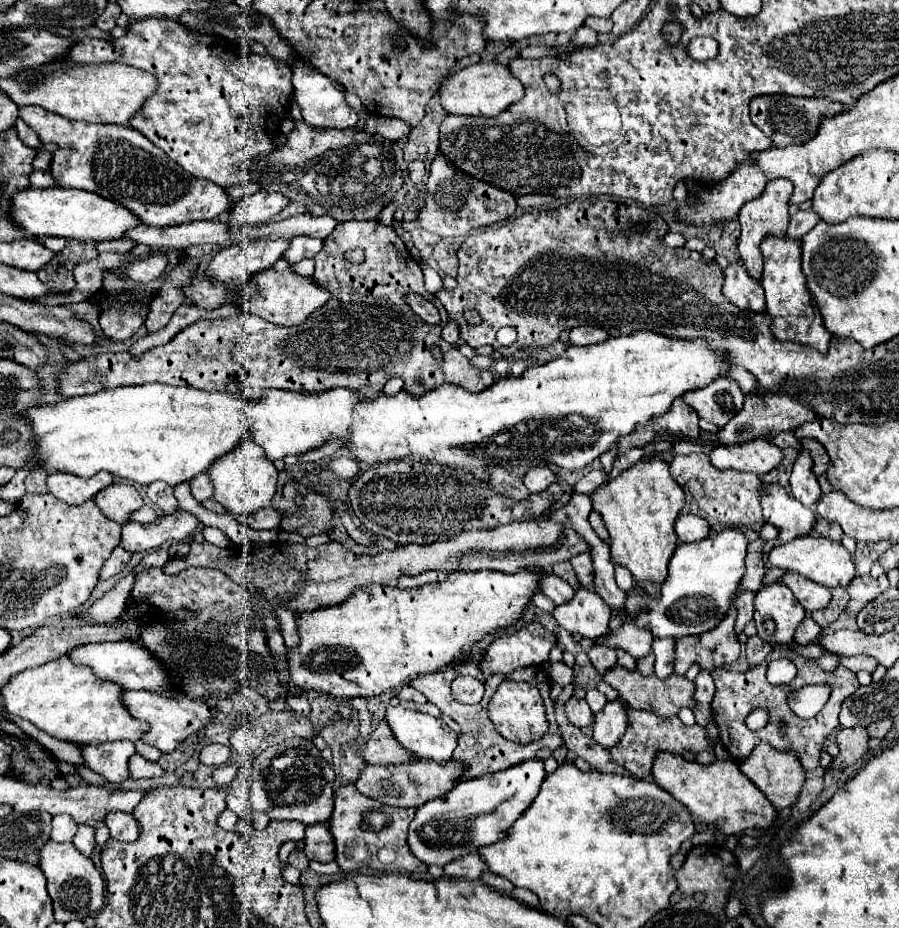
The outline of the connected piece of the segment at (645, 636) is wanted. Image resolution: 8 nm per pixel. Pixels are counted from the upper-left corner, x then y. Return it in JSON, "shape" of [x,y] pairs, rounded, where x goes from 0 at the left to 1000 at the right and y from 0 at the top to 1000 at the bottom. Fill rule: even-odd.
{"shape":[[[697,668],[691,677],[677,679],[673,685],[664,688],[662,694],[673,694],[677,698],[691,698],[700,703],[704,709],[715,709],[724,705],[726,690],[729,685],[722,677],[711,677],[704,668]]]}

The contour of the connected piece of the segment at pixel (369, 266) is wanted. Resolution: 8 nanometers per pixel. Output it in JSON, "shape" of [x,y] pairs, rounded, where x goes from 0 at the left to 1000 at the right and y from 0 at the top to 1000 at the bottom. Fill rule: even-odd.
{"shape":[[[379,239],[368,254],[359,259],[359,269],[350,276],[350,306],[355,310],[368,315],[368,321],[364,328],[346,338],[346,345],[341,349],[335,349],[333,353],[315,353],[306,351],[293,343],[268,338],[261,343],[241,343],[241,345],[221,345],[215,351],[199,358],[190,369],[184,373],[168,375],[159,379],[157,384],[148,384],[143,377],[137,379],[110,379],[95,384],[86,390],[79,390],[70,394],[66,401],[66,422],[70,429],[81,429],[90,425],[103,425],[115,418],[132,418],[132,416],[150,416],[150,414],[166,414],[166,412],[179,412],[188,416],[212,416],[230,422],[248,422],[255,412],[266,409],[268,412],[268,429],[273,433],[281,433],[288,427],[293,427],[295,418],[315,418],[324,422],[362,422],[368,418],[390,418],[399,422],[399,429],[413,431],[413,425],[422,425],[430,409],[437,405],[448,407],[451,422],[459,427],[468,427],[477,420],[484,420],[493,414],[506,414],[522,422],[537,422],[548,412],[551,405],[546,399],[533,399],[524,392],[522,386],[517,386],[506,373],[491,366],[493,347],[479,353],[477,349],[471,349],[453,328],[448,328],[448,315],[462,315],[479,325],[486,323],[486,319],[477,317],[471,308],[471,293],[468,287],[459,280],[459,276],[453,272],[446,256],[439,252],[437,246],[426,244],[424,239]],[[402,267],[406,272],[404,284],[390,284],[382,278],[386,269]],[[486,371],[493,379],[493,388],[484,390],[477,375]]]}

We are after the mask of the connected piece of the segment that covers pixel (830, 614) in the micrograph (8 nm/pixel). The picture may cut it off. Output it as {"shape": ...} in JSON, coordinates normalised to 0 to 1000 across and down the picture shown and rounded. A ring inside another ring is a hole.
{"shape":[[[929,634],[929,636],[924,636],[924,638],[927,638],[924,651],[922,651],[918,657],[909,657],[909,659],[904,662],[907,668],[909,668],[913,675],[920,675],[915,668],[922,668],[922,672],[924,672],[924,670],[929,670],[929,668],[942,657],[942,649],[944,649],[942,636],[940,636],[940,634]]]}

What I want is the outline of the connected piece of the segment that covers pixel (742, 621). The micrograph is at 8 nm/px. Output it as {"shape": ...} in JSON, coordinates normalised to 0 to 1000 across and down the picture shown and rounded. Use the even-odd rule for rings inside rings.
{"shape":[[[824,638],[820,649],[818,649],[818,655],[820,655],[820,670],[818,670],[818,683],[822,685],[829,677],[829,672],[838,666],[838,644],[840,644],[840,638]]]}

